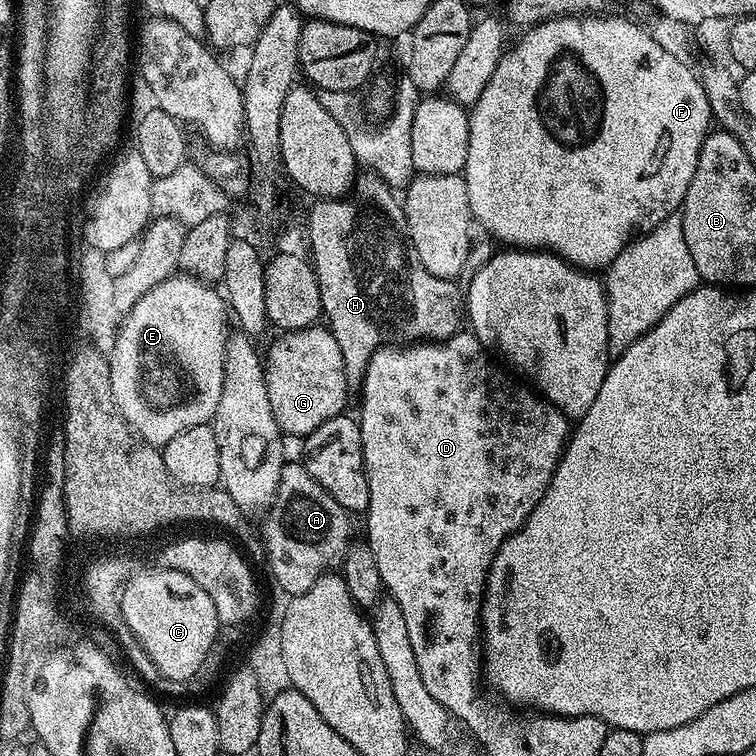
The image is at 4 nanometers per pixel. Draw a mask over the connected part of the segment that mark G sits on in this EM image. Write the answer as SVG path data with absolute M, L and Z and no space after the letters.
M324 326L280 332L277 337L264 360L270 410L274 410L274 418L285 437L303 438L318 430L322 422L330 422L330 418L345 411L350 385L342 362L342 350L338 350L334 334Z

